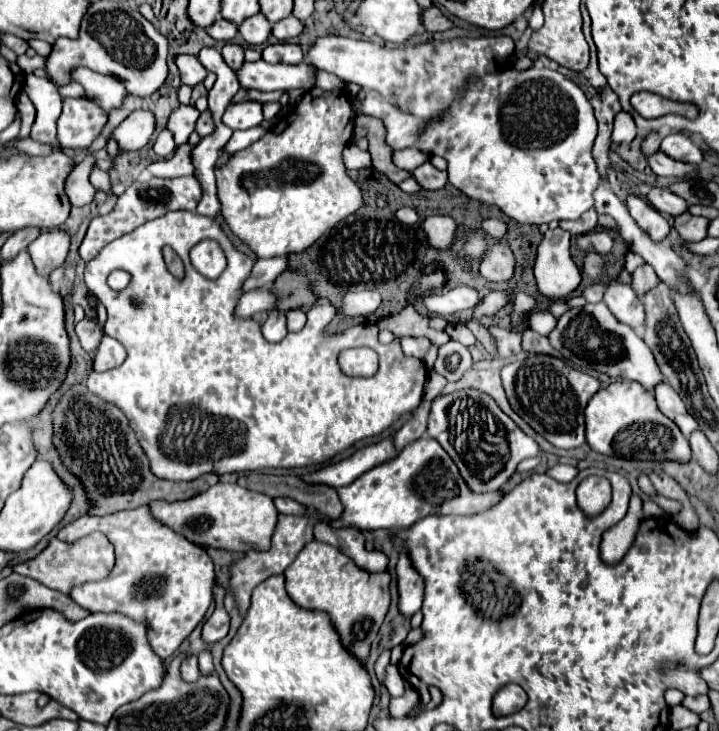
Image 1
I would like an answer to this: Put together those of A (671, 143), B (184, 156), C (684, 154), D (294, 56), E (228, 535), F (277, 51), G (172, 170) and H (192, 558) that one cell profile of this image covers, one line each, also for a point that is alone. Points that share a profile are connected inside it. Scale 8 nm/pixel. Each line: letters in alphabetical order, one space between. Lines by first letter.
A C
B G
D F
E
H

